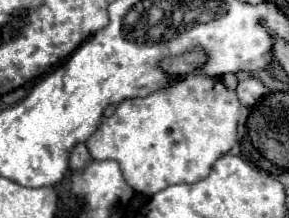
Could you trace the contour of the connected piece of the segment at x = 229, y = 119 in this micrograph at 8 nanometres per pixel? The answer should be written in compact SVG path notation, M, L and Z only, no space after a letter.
M197 47L187 51L179 57L165 57L161 59L161 69L167 73L178 76L180 79L171 81L167 87L153 91L143 99L127 99L121 103L111 117L105 119L101 131L95 131L87 141L89 153L93 159L115 159L121 165L125 181L143 195L155 195L157 191L175 185L175 183L197 183L205 179L213 167L213 163L227 155L233 145L237 143L237 119L241 103L235 97L235 91L227 89L221 77L207 77L197 73L201 65L207 63L207 53Z

